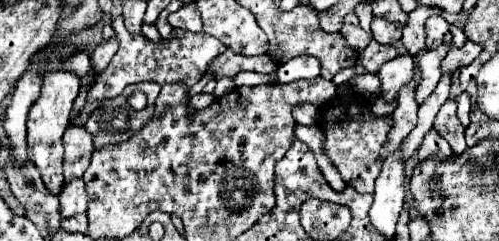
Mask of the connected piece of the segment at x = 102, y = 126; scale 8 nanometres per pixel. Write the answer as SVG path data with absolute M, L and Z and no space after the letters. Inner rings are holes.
M137 83L137 85L125 87L125 91L119 97L103 101L103 107L97 107L91 113L91 119L87 119L85 123L85 129L91 131L93 135L95 147L119 143L123 139L129 139L135 131L139 131L139 127L143 127L143 123L151 119L153 103L159 95L159 89L161 89L159 83ZM135 89L141 89L147 95L149 103L143 111L131 111L127 103L127 97Z

